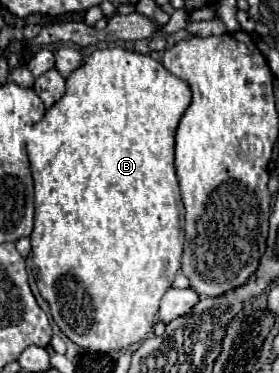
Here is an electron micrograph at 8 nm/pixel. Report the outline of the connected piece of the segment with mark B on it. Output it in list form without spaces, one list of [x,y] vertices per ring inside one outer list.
[[[106,47],[96,49],[90,57],[84,59],[82,67],[74,69],[66,79],[66,91],[60,101],[56,101],[44,117],[32,127],[32,133],[26,141],[28,159],[32,177],[34,177],[34,231],[30,235],[32,241],[32,259],[38,269],[38,289],[40,295],[48,301],[52,319],[62,329],[62,333],[74,341],[76,345],[96,351],[96,353],[118,353],[120,349],[142,341],[156,323],[156,313],[162,295],[170,289],[174,275],[180,271],[182,245],[184,245],[184,205],[180,197],[180,187],[174,169],[174,135],[180,117],[186,113],[192,101],[192,89],[186,81],[166,71],[166,67],[152,59],[150,55],[142,55],[138,51],[130,51],[124,47]]]

